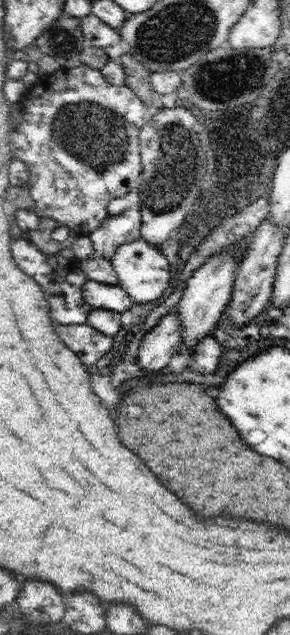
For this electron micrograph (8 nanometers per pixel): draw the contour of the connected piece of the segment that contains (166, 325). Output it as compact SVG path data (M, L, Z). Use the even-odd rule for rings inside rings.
M176 311L162 316L143 338L137 355L140 368L149 372L161 370L169 364L174 354L180 352L182 326Z

